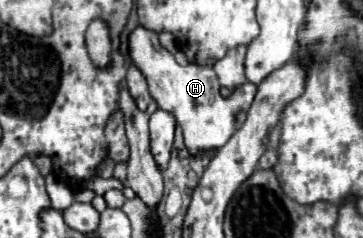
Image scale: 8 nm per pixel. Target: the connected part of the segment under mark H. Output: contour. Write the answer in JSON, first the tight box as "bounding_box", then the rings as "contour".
{"bounding_box":[128,26,256,152],"contour":[[[138,26],[130,32],[128,54],[134,66],[144,74],[150,88],[150,96],[158,102],[158,108],[174,114],[176,122],[182,126],[186,148],[190,152],[224,146],[234,134],[234,114],[238,110],[248,110],[256,96],[256,84],[246,82],[236,88],[230,98],[222,98],[220,86],[216,84],[216,72],[210,66],[180,66],[174,56],[166,48],[162,48],[162,44],[158,42],[158,34],[144,26]]]}

